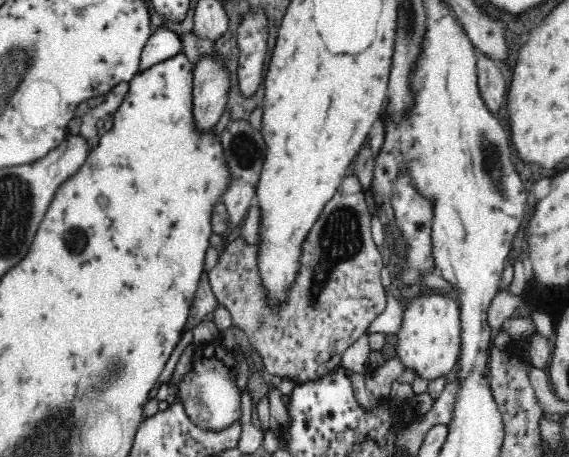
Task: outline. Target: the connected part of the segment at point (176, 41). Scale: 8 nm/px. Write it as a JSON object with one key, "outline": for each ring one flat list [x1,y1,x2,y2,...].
{"outline":[[157,28,143,47,139,71,158,62,167,60,182,50,181,34,169,32,166,28]]}

